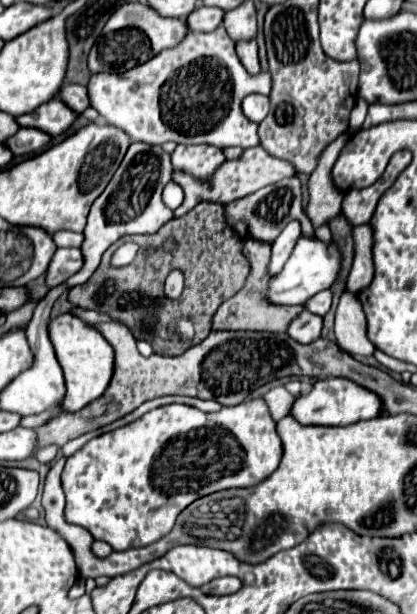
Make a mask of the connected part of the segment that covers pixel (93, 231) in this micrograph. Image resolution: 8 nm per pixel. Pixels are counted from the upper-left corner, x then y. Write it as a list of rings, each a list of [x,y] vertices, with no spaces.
[[[132,142],[126,156],[122,158],[122,164],[114,172],[112,180],[108,182],[106,190],[94,200],[88,224],[84,228],[84,266],[78,274],[68,278],[62,284],[74,287],[76,284],[84,284],[92,272],[98,268],[98,262],[108,246],[112,246],[120,236],[124,234],[154,234],[158,232],[166,222],[174,218],[174,212],[164,206],[162,202],[162,188],[166,182],[170,182],[172,166],[170,166],[170,154],[166,154],[160,146],[150,146],[144,142]]]

